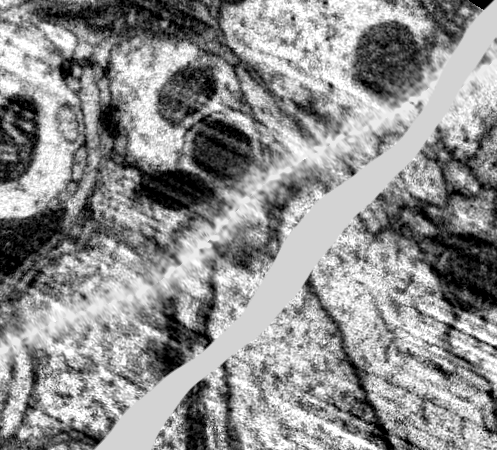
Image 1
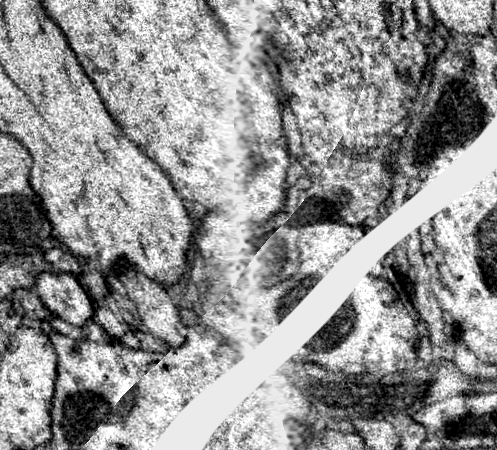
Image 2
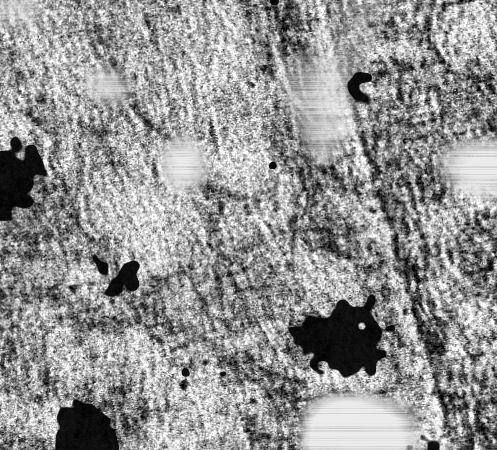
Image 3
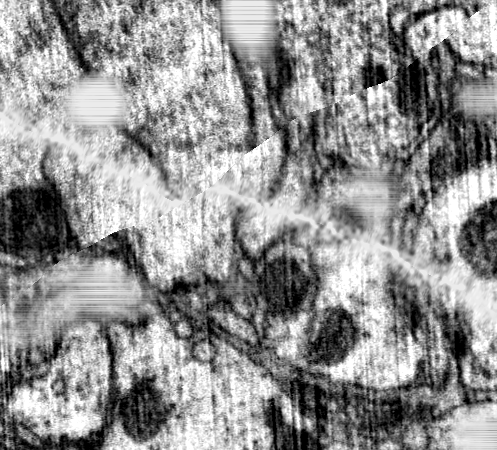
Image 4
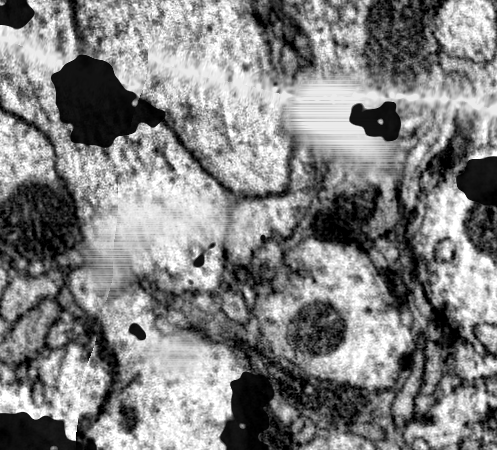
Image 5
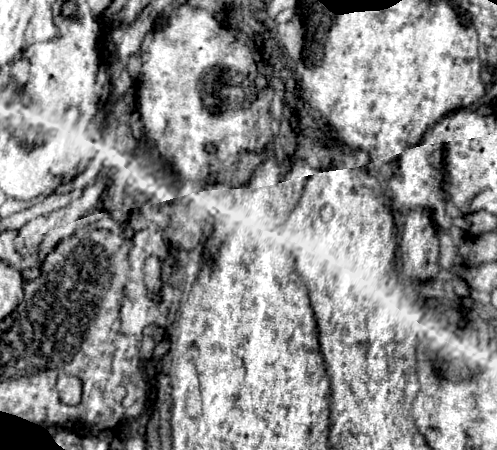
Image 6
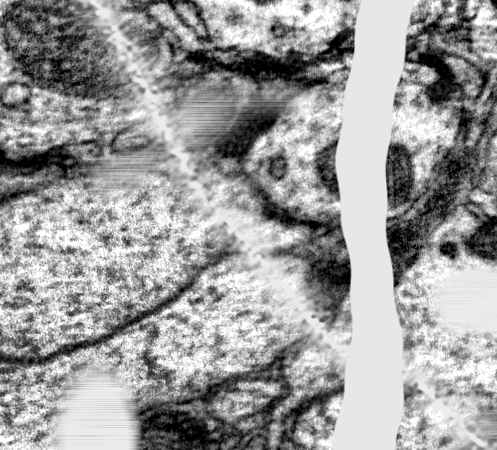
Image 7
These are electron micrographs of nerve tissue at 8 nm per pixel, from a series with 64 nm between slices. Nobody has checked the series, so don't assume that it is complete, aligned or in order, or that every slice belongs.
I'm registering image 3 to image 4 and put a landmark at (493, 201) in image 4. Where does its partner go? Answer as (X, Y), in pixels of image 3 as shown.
(485, 213)

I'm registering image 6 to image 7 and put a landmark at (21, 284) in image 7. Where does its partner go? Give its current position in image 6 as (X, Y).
(254, 447)

